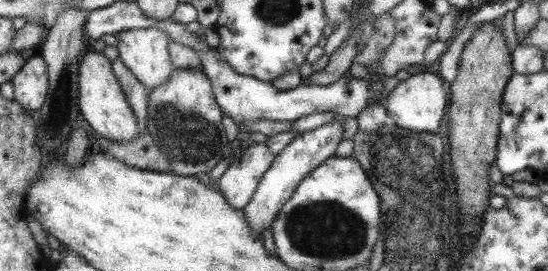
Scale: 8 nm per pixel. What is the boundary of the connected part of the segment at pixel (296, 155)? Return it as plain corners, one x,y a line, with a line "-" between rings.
333,120
314,130
296,135
284,147
284,150
275,156
272,164
262,175
260,182
258,182
248,204
242,210
248,225
250,225
251,232
253,232
255,236
260,236
260,239
262,239
260,233
264,228
270,227
272,222
275,221
275,216
279,213
279,210
283,208
283,204
290,200
299,182
302,181
311,170
323,164
328,158
334,157
336,145
343,139
343,129
340,127
340,123
342,124
342,120

